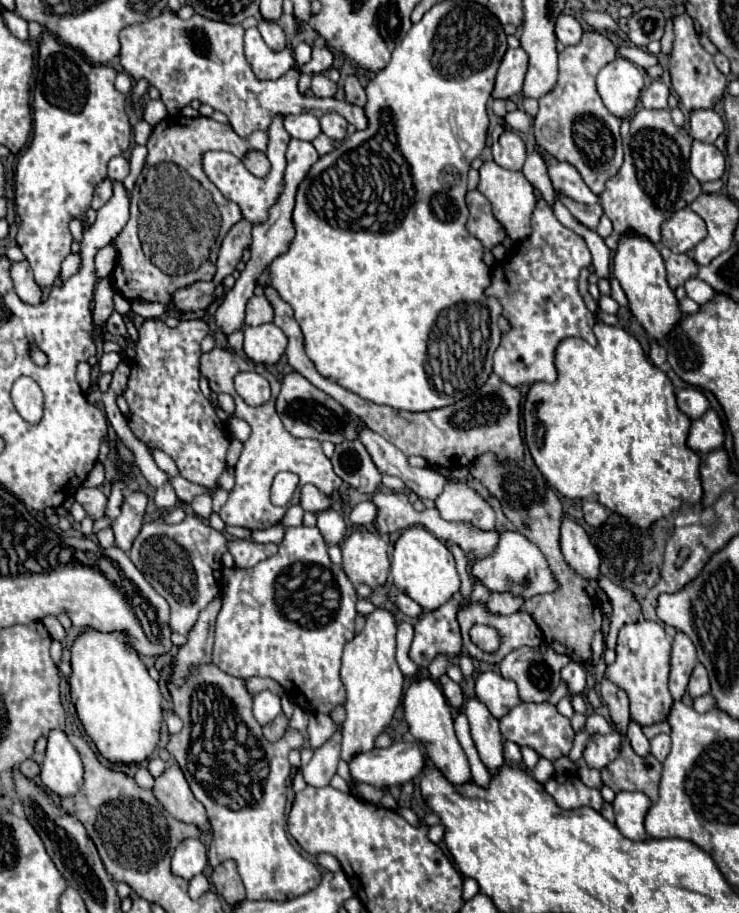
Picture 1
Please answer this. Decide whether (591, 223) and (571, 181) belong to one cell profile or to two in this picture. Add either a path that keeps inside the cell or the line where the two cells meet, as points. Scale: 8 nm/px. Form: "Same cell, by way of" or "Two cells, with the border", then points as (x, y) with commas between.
Two cells, with the border (556, 192), (561, 192), (561, 194), (583, 204), (593, 205), (600, 203)

